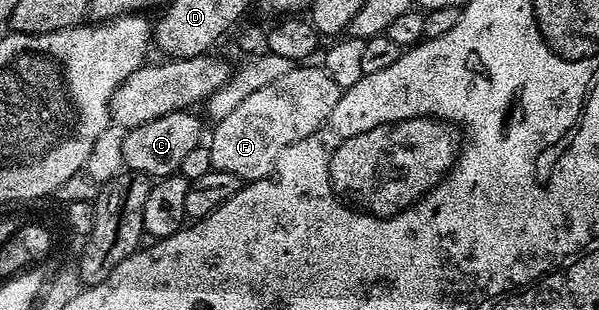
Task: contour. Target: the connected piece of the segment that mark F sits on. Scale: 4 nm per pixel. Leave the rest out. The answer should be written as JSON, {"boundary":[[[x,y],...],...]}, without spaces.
{"boundary":[[[302,63],[293,67],[288,75],[283,75],[280,79],[275,79],[266,87],[261,87],[258,91],[237,104],[235,108],[224,119],[220,119],[213,126],[214,134],[209,134],[208,144],[212,155],[212,170],[236,175],[239,182],[249,183],[259,181],[271,176],[274,172],[274,165],[278,161],[280,151],[308,135],[312,135],[316,130],[322,128],[322,124],[332,115],[332,107],[342,98],[344,90],[327,75],[325,68],[314,66],[314,63]]]}

